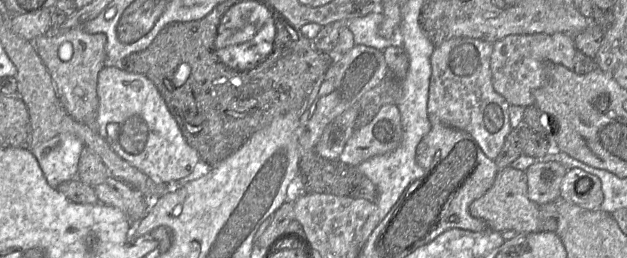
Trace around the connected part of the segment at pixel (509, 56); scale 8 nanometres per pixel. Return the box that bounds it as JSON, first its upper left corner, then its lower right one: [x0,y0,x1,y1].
[490,32,576,108]

